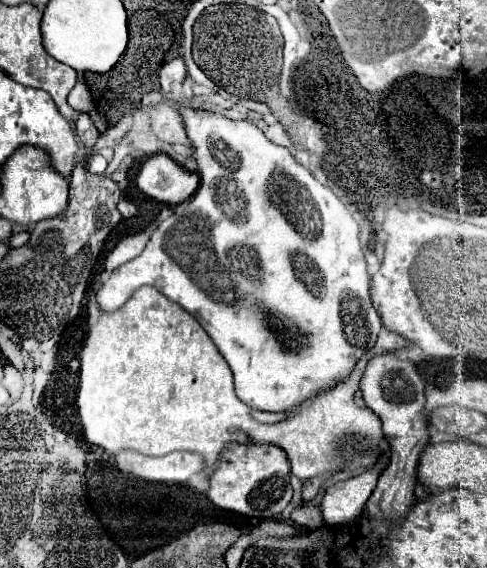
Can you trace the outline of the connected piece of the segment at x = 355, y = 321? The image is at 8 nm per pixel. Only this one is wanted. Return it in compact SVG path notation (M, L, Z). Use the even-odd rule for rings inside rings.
M177 105L177 111L183 117L185 133L187 133L193 153L195 153L195 161L197 161L195 173L199 175L199 187L187 201L173 207L175 217L167 217L153 231L145 251L137 259L115 269L109 275L109 279L101 283L99 291L95 293L95 301L101 311L113 313L133 295L135 289L139 289L143 285L155 287L167 299L171 299L173 303L179 303L187 313L191 313L199 321L199 325L207 331L207 335L213 339L215 347L219 349L219 353L223 355L227 365L231 367L231 371L235 375L235 391L243 403L247 403L253 409L261 409L261 411L293 411L297 405L301 405L311 395L315 395L327 387L333 387L339 379L347 377L351 367L367 353L367 349L375 347L375 341L367 341L367 337L371 337L371 325L375 325L375 317L371 317L371 313L377 313L377 311L369 297L369 275L365 271L365 253L363 253L363 243L359 237L359 225L353 219L353 215L347 211L343 201L327 185L317 181L303 165L299 165L287 147L281 147L281 145L275 145L273 141L269 141L255 123L251 123L247 119L233 121L233 119L213 113L213 111L189 109L183 105Z

